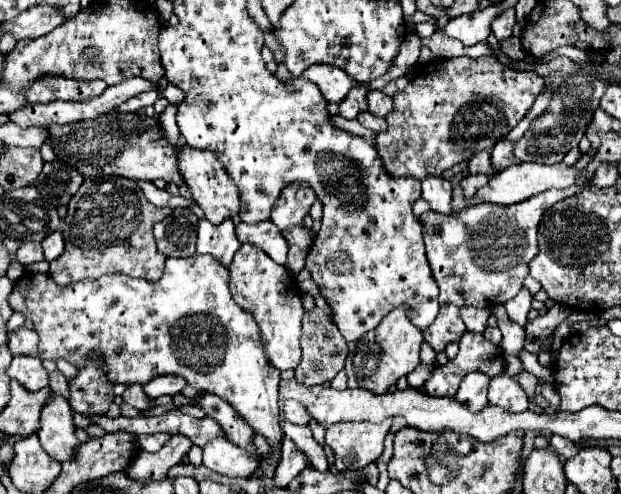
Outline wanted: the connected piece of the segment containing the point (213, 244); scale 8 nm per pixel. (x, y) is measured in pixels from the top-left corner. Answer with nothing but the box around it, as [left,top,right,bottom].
[197,218,241,266]

